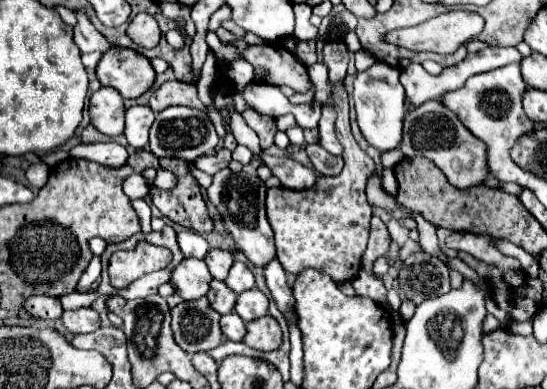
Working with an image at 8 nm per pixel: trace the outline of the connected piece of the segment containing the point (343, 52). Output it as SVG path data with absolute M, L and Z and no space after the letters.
M326 42L322 48L322 62L328 66L328 82L334 86L328 102L336 110L336 136L343 147L344 170L334 178L320 176L312 190L296 192L288 188L268 188L266 214L274 230L276 256L286 272L298 274L304 268L316 268L328 274L334 282L348 282L360 272L360 254L368 242L368 226L372 208L366 202L364 186L370 172L376 168L374 160L366 156L356 144L349 120L349 100L344 88L348 66L348 48L344 42Z

